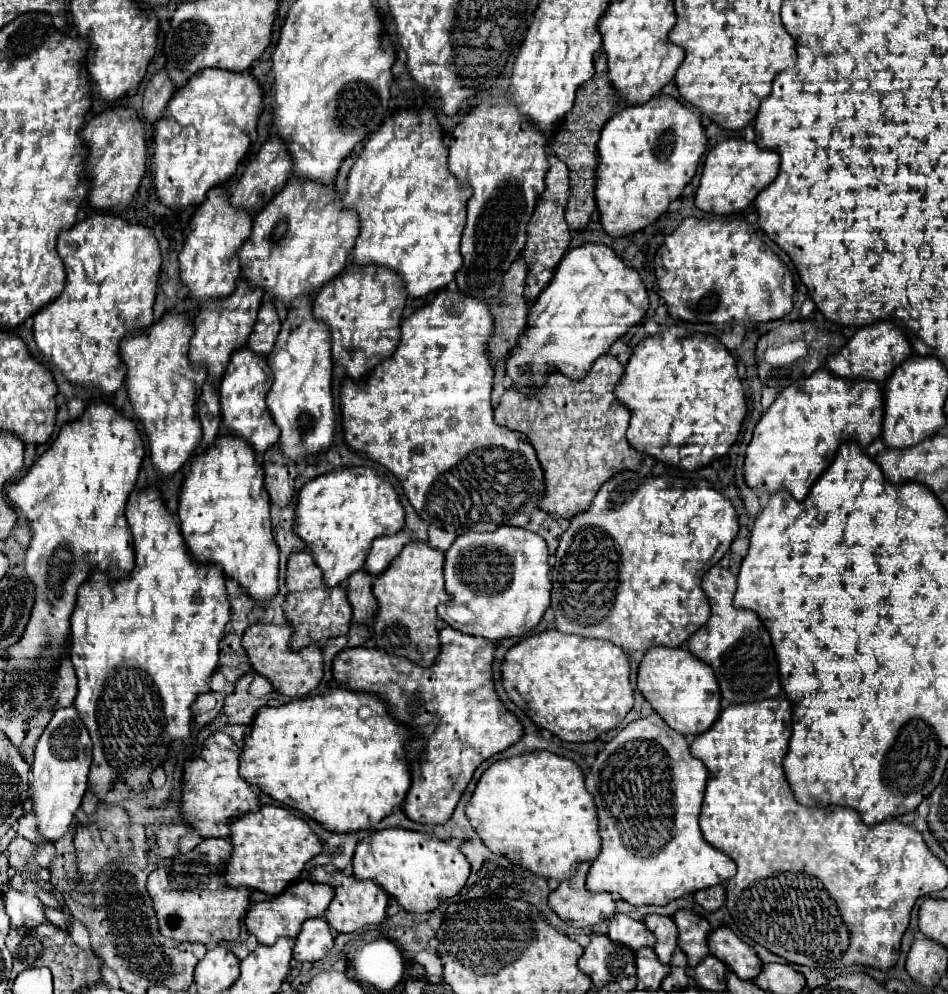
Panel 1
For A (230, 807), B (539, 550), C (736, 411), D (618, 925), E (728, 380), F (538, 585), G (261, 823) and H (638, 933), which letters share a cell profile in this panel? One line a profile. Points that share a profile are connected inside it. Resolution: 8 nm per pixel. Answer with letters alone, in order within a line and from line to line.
A
B F
C E
D H
G

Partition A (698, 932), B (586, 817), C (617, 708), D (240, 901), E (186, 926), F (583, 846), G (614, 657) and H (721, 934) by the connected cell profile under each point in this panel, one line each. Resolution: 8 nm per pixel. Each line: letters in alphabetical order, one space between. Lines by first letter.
A
B F
C G
D E
H

